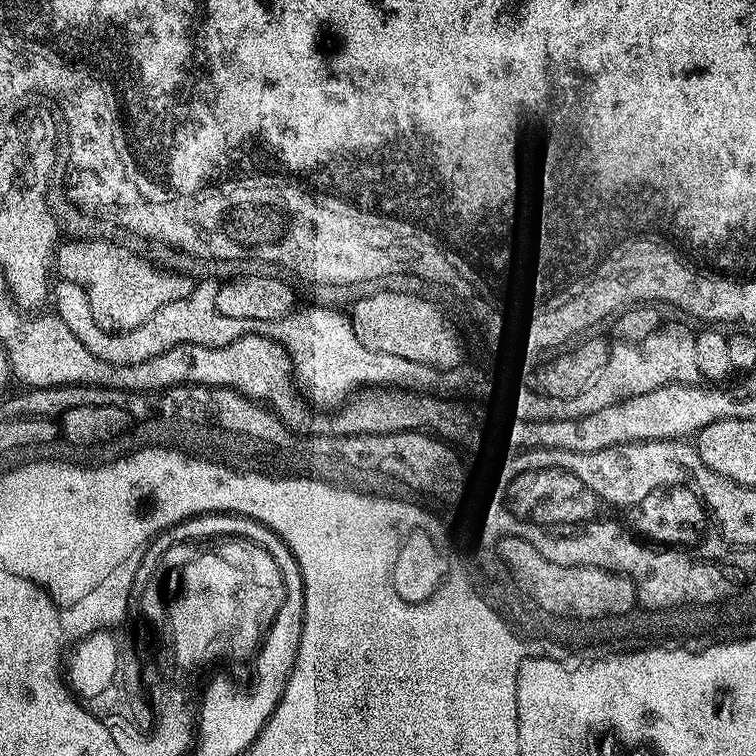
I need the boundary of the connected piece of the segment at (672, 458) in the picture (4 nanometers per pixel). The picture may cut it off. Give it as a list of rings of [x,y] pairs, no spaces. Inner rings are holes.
[[[641,440],[639,444],[619,444],[613,448],[606,450],[598,450],[592,452],[592,476],[590,477],[591,484],[602,486],[602,492],[618,502],[632,502],[632,500],[640,500],[650,496],[652,492],[656,492],[664,482],[686,482],[688,478],[694,478],[698,482],[698,486],[702,488],[702,492],[706,494],[708,502],[714,506],[714,512],[719,504],[733,504],[736,500],[737,483],[721,476],[710,466],[706,466],[699,457],[698,452],[691,443],[679,440]]]

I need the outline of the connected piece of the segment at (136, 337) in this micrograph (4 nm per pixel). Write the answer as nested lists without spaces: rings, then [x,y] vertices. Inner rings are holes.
[[[209,283],[203,284],[196,295],[187,302],[165,304],[142,328],[131,328],[128,332],[102,330],[102,326],[94,322],[94,314],[88,316],[84,324],[68,316],[67,324],[76,324],[76,332],[80,332],[78,342],[82,342],[86,350],[98,354],[98,358],[106,358],[106,362],[118,365],[146,362],[146,358],[154,358],[154,354],[162,354],[162,350],[170,350],[170,346],[179,344],[201,344],[221,348],[240,336],[253,332],[259,336],[269,336],[272,340],[279,341],[285,348],[288,352],[290,372],[296,375],[295,387],[313,409],[339,409],[357,391],[356,380],[352,378],[356,372],[356,368],[352,368],[352,360],[356,360],[356,348],[359,344],[356,340],[352,340],[352,336],[348,336],[348,332],[344,332],[344,324],[340,324],[340,320],[332,320],[332,316],[320,316],[320,312],[298,317],[287,315],[278,320],[264,322],[217,316],[216,310],[212,307],[210,286]],[[350,352],[354,354],[354,358],[348,356]]]

